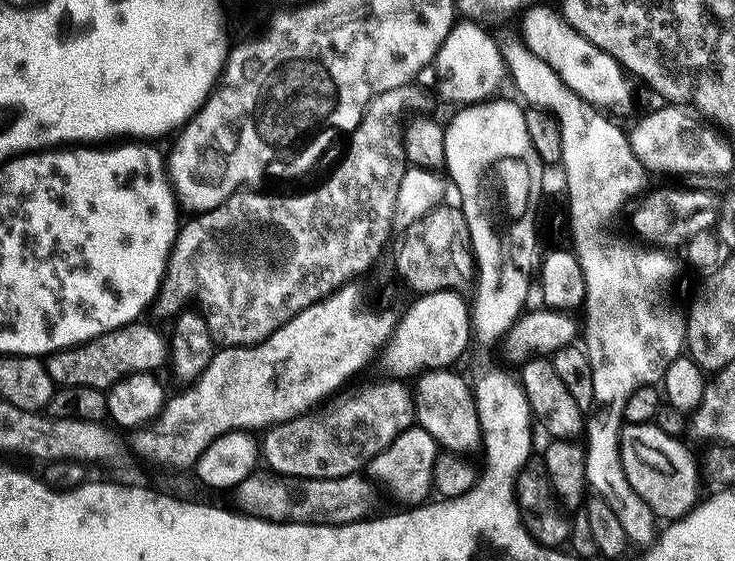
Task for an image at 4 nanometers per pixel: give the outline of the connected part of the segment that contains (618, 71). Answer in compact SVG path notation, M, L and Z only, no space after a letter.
M544 4L525 7L519 17L518 32L523 37L524 44L546 62L554 74L565 83L570 91L582 97L587 103L593 104L600 110L606 110L610 104L620 104L628 96L626 73L618 61L610 54L598 50L594 42L590 42L574 26L565 22L563 15Z

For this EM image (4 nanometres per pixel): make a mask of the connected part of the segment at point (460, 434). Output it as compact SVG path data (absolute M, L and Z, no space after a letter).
M449 368L426 371L419 375L414 384L416 422L419 427L427 430L441 449L468 456L470 452L477 453L483 445L481 422L471 385L454 372Z

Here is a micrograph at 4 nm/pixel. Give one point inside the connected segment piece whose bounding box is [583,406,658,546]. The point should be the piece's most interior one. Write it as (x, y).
(603, 473)

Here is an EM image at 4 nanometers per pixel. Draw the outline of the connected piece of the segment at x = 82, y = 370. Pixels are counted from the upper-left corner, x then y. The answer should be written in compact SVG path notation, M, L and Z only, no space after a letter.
M145 322L123 324L121 328L110 330L106 334L87 340L85 344L76 344L73 348L63 348L61 352L51 353L46 363L53 385L61 388L90 386L105 390L126 378L131 372L155 373L156 368L165 367L170 352L166 347L166 336Z

